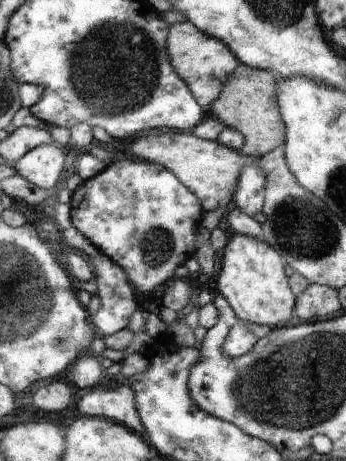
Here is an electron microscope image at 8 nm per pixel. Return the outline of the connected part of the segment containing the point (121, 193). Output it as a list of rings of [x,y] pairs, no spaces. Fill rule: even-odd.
[[[122,155],[72,193],[74,228],[121,266],[135,292],[145,293],[175,279],[174,270],[194,256],[194,228],[201,199],[161,164]]]

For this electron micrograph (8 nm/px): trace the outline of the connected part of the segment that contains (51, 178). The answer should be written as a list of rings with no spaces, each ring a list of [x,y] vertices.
[[[41,144],[27,152],[16,161],[17,174],[28,182],[49,190],[60,180],[60,172],[64,168],[64,154],[58,146]]]

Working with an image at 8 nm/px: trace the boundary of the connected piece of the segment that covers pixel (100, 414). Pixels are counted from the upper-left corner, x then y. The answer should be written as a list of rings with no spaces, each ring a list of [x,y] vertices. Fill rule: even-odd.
[[[123,380],[115,390],[88,390],[78,402],[78,410],[82,416],[110,419],[118,424],[125,424],[148,440],[148,433],[136,407],[134,391]]]

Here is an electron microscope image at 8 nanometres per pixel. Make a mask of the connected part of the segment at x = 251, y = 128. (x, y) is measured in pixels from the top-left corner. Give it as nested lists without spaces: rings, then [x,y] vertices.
[[[240,63],[229,76],[229,82],[222,87],[221,94],[209,104],[212,117],[242,133],[245,141],[239,152],[243,155],[259,159],[285,143],[285,121],[282,120],[280,105],[277,103],[278,81],[278,76],[273,72]]]

